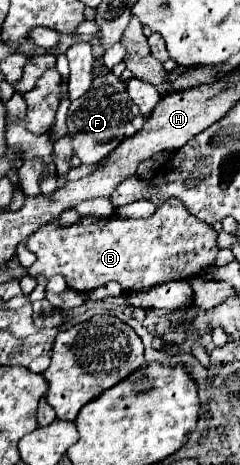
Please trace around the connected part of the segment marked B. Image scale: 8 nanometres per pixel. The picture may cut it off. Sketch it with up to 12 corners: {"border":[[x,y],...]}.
{"border":[[169,198],[149,218],[49,224],[31,278],[83,294],[189,280],[219,254],[213,226]]}

